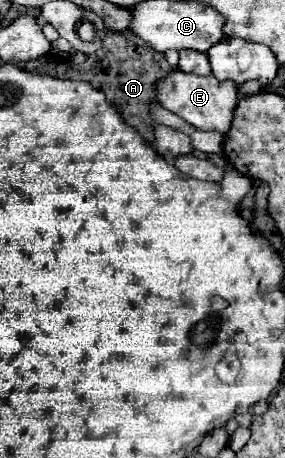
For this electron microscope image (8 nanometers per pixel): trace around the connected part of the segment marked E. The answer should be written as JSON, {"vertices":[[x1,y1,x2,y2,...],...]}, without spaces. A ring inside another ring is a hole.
{"vertices":[[174,68,156,84,156,102,198,130,218,130,226,134,232,122,232,112,236,108,236,92,238,88,230,80,220,82,214,76,196,76]]}

